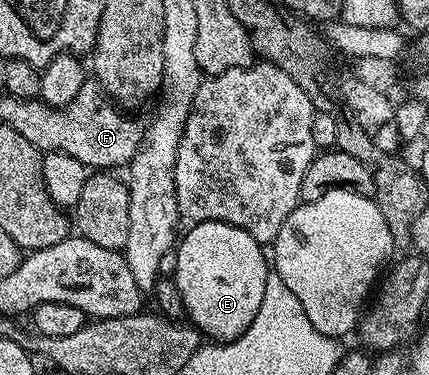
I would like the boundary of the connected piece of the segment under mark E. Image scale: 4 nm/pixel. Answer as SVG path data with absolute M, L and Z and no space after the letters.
M208 221L196 223L189 228L191 231L181 236L176 250L176 269L173 280L180 289L180 297L184 297L186 315L189 322L202 332L203 336L214 341L229 341L239 339L246 332L248 325L260 313L260 301L264 301L264 285L268 281L268 273L272 270L268 255L264 252L263 244L256 240L244 229L227 223Z

